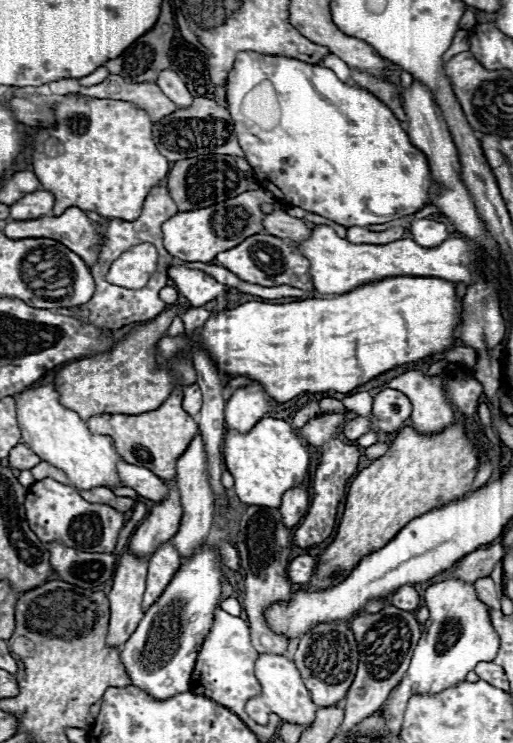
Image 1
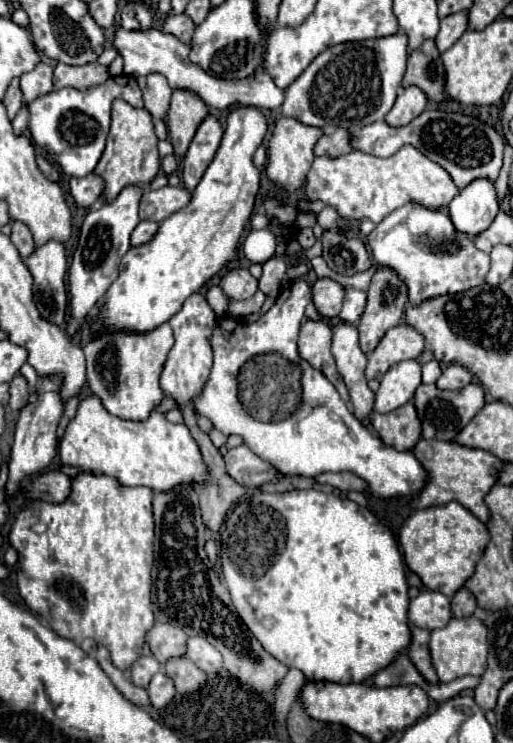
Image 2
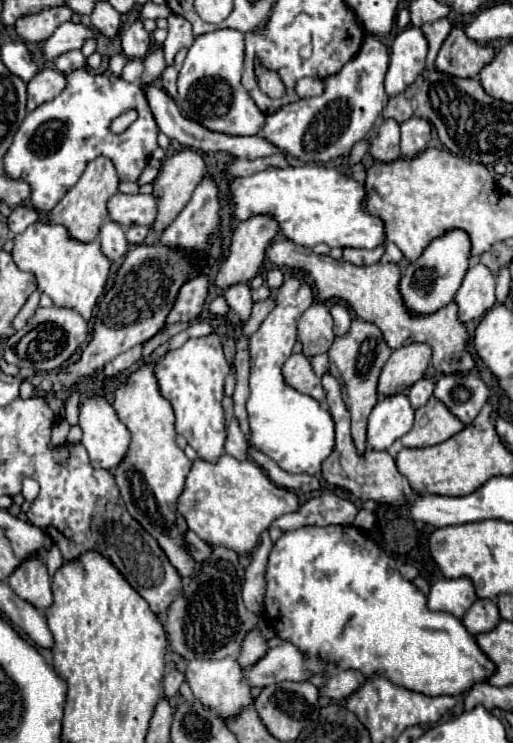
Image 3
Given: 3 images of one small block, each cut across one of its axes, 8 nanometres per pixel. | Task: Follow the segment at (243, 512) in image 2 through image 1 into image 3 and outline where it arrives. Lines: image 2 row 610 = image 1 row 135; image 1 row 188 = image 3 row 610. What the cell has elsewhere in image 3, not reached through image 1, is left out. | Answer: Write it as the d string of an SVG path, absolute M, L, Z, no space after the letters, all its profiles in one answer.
M304 526L286 532L272 548L266 572L268 608L278 610L270 624L276 634L302 652L322 656L324 660L350 670L360 670L366 678L384 676L390 682L426 696L466 694L474 684L486 682L496 666L478 648L476 638L452 614L430 612L426 596L400 576L396 564L366 534L354 526Z

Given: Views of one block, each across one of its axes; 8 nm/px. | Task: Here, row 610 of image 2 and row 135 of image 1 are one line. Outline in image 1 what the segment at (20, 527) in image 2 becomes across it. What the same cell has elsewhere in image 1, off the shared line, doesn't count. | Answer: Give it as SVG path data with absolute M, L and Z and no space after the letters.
M64 96L54 106L56 124L50 128L42 128L34 134L34 174L46 190L52 190L56 196L54 214L60 216L66 208L80 208L84 212L96 212L102 218L122 218L136 220L142 214L142 204L152 186L160 184L170 166L164 156L156 150L152 140L152 122L144 110L128 102L118 100L92 100L82 102L72 96Z

